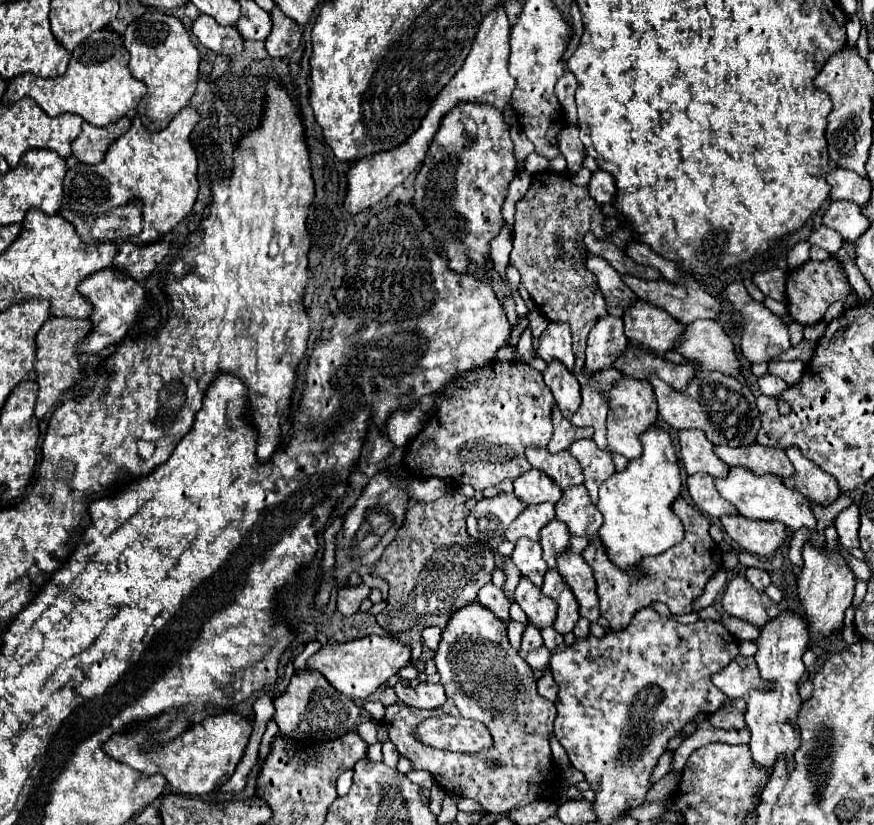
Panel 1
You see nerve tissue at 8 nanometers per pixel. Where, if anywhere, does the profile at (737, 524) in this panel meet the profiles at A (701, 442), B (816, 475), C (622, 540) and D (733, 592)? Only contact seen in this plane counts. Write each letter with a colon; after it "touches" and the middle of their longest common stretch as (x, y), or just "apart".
A: apart
B: apart
C: apart
D: apart

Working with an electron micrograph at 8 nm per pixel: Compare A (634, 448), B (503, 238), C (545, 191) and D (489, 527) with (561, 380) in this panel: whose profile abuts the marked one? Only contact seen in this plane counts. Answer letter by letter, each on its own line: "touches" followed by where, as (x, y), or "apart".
A: apart
B: apart
C: touches (580, 394)
D: apart

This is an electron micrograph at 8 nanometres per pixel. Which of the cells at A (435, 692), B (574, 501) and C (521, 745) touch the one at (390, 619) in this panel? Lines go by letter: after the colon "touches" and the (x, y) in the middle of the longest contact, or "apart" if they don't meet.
A: apart
B: apart
C: touches (458, 609)

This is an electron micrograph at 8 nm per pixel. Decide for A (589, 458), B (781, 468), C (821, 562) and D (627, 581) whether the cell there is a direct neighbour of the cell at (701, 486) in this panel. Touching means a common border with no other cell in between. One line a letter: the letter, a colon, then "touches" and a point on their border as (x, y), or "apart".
A: apart
B: apart
C: apart
D: touches (700, 510)

